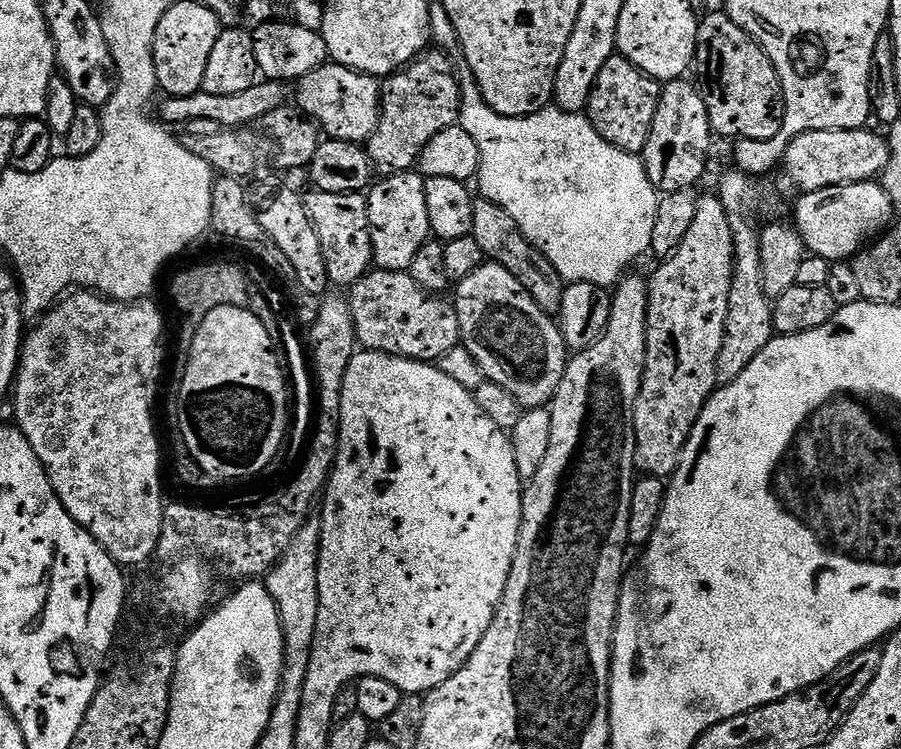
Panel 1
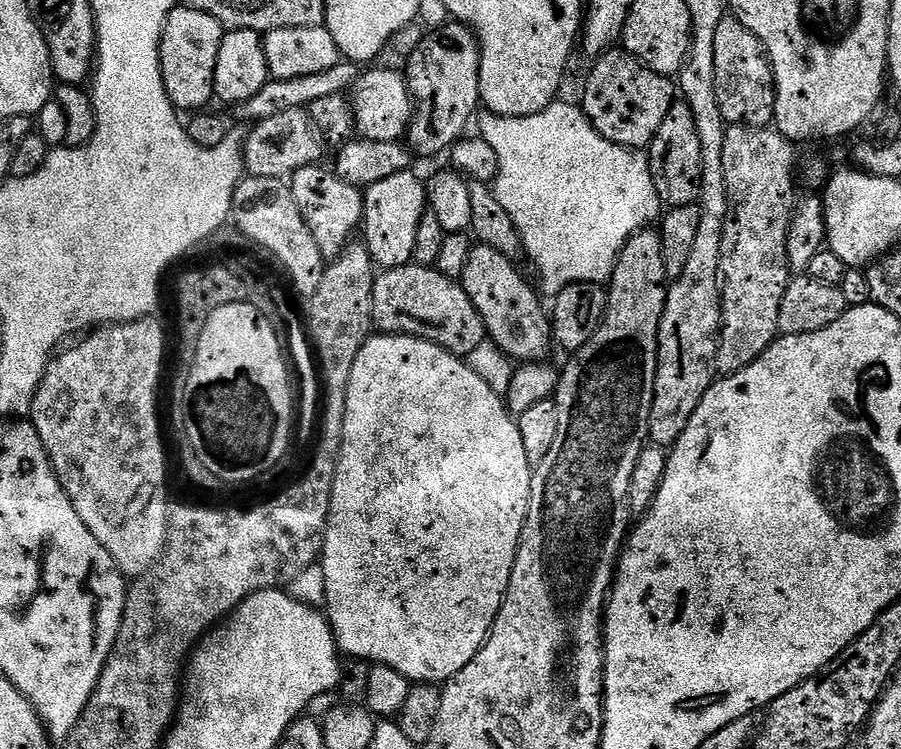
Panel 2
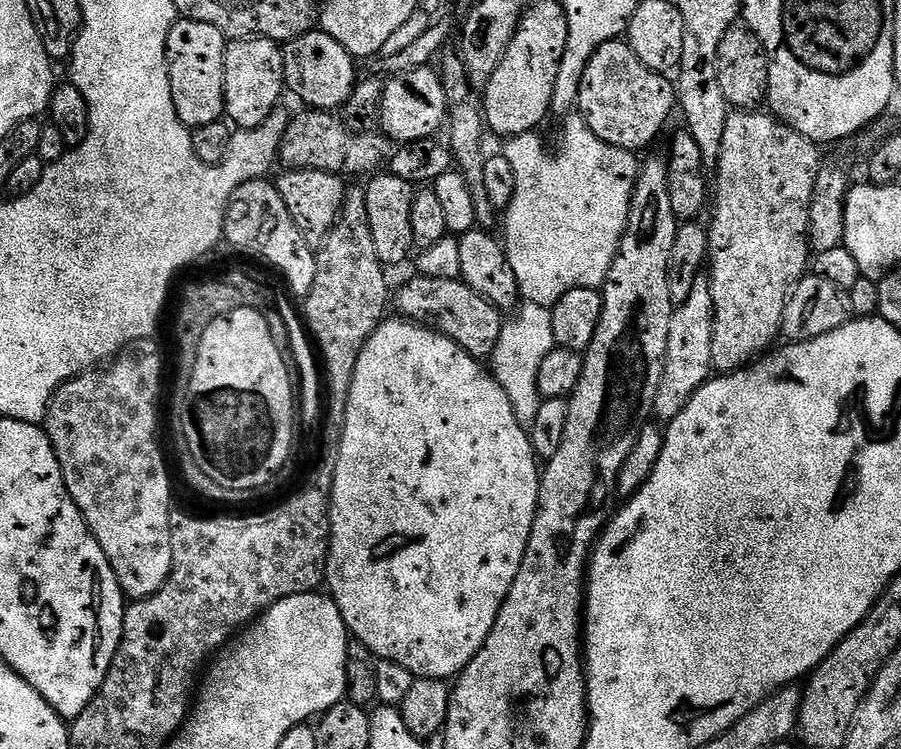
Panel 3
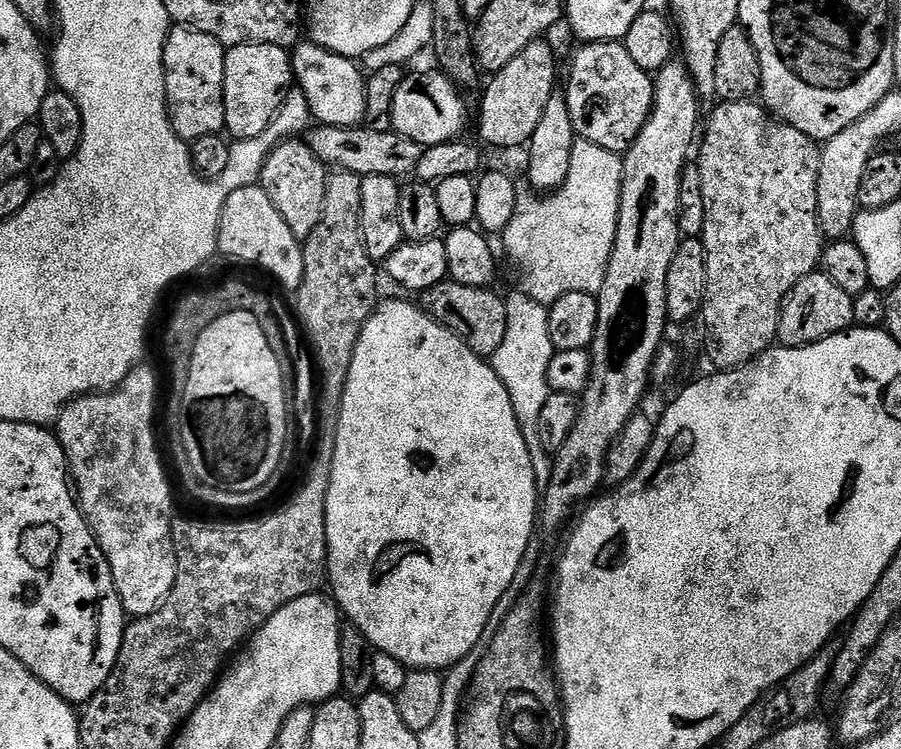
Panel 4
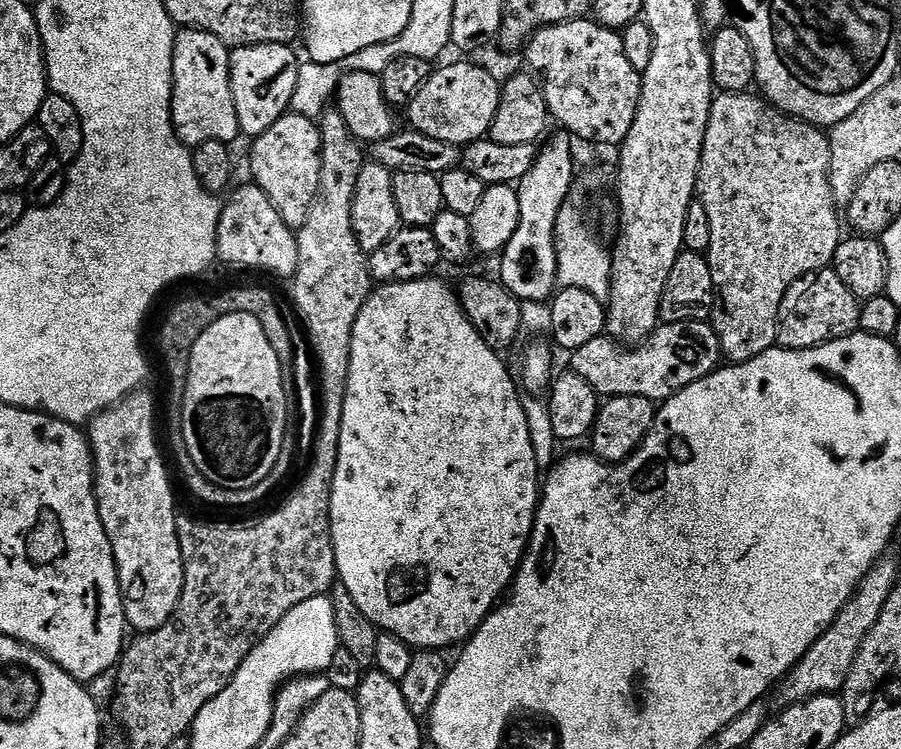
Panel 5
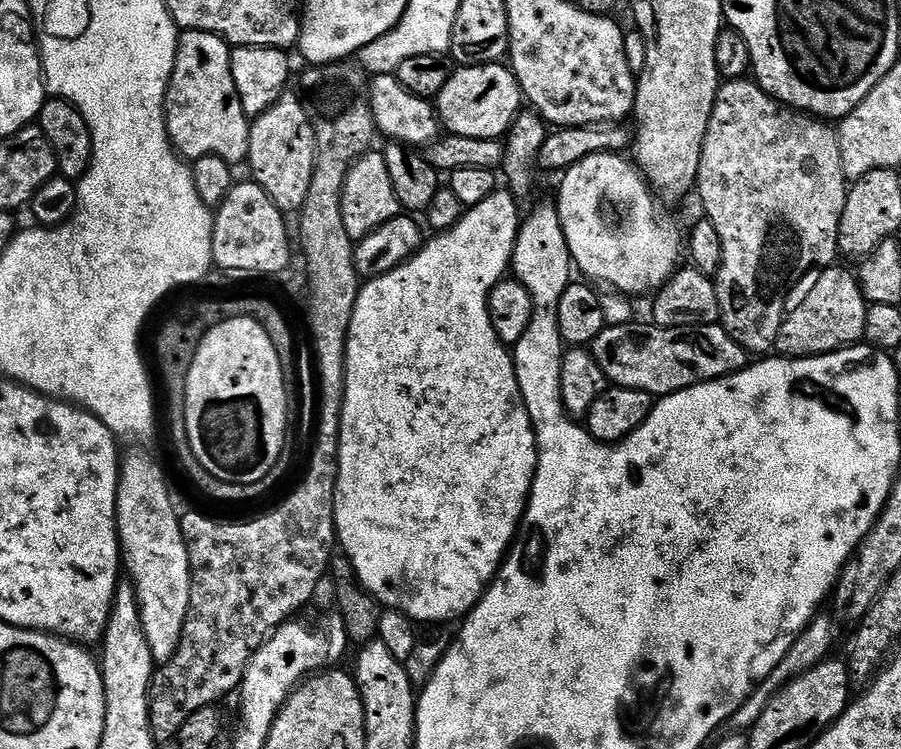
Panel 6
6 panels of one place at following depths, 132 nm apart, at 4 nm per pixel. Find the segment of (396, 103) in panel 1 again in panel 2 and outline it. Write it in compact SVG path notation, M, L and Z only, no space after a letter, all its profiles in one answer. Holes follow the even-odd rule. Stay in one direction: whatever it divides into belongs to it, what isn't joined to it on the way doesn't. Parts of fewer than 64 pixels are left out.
M448 22L437 32L429 31L418 50L408 59L406 79L414 101L412 126L406 137L411 151L417 157L447 153L469 131L468 123L472 115L474 120L476 107L479 109L482 104L480 42L475 32L459 22Z

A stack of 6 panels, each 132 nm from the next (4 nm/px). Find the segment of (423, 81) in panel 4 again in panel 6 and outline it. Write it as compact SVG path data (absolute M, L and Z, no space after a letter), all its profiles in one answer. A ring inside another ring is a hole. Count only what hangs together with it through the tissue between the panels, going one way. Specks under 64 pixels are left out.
M497 62L457 67L450 82L446 82L446 86L442 86L442 90L435 96L434 103L441 125L451 135L500 140L507 137L516 117L522 111L525 98L511 67Z

